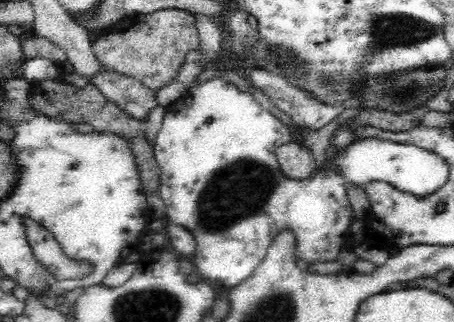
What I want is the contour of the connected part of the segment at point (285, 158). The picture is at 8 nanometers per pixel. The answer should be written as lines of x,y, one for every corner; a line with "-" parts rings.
294,140
280,145
275,150
275,157
284,176
292,180
304,180
318,171
319,164
314,155

